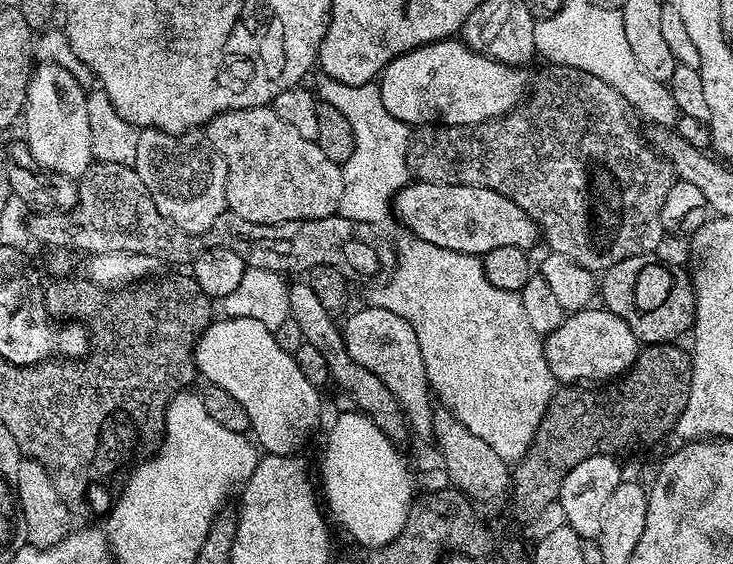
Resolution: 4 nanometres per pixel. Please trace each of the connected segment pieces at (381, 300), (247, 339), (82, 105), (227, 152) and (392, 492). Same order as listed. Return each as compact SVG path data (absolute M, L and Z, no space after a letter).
M404 234L400 241L395 241L394 252L396 257L394 267L390 272L392 277L381 288L373 290L372 298L370 298L371 303L386 310L394 311L407 322L410 322L410 326L414 328L414 333L418 336L418 342L421 343L422 357L425 358L426 374L429 381L444 380L443 407L453 412L456 418L462 422L462 426L466 426L466 430L478 434L478 438L482 438L482 442L489 444L494 450L494 454L498 454L498 458L509 462L519 462L532 444L534 434L546 414L546 406L550 406L552 395L556 393L558 387L558 382L546 362L544 341L534 330L534 326L530 326L530 318L526 318L526 310L522 310L519 295L494 286L490 282L490 278L486 278L484 261L479 256L443 249L441 246L431 245L430 242L423 241L422 238L413 234Z
M233 316L213 319L196 342L196 367L208 384L226 390L232 397L238 398L238 402L242 402L248 415L251 435L267 455L296 456L299 448L311 438L312 431L320 420L321 393L313 384L306 382L302 370L298 370L295 355L282 350L282 346L278 346L276 341L275 331L262 322L254 322L254 318Z
M44 62L33 71L22 113L23 124L23 139L41 169L79 178L94 162L90 150L90 121L86 115L86 89L70 70Z
M269 105L226 110L203 125L202 131L208 143L222 154L226 162L227 211L238 214L238 218L246 218L246 222L255 224L296 224L304 222L300 220L324 222L339 213L344 185L343 167L330 162L315 140L302 138L302 134L298 134L298 130L284 119L278 118Z
M351 410L340 415L330 428L328 440L324 448L324 456L322 458L322 482L324 484L324 492L326 500L333 516L338 520L339 524L351 534L355 540L362 544L364 548L380 548L382 545L388 545L401 533L404 529L405 523L408 520L408 514L412 509L414 496L412 500L412 482L406 470L403 460L398 456L395 448L395 443L389 439L388 436L382 434L381 428L368 416L358 410Z

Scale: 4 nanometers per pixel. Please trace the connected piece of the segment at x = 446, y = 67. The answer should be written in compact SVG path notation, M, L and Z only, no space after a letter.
M449 38L394 58L380 73L378 87L386 110L403 124L466 126L519 108L530 88L530 76L524 71L523 67L503 64L470 50L459 38Z

